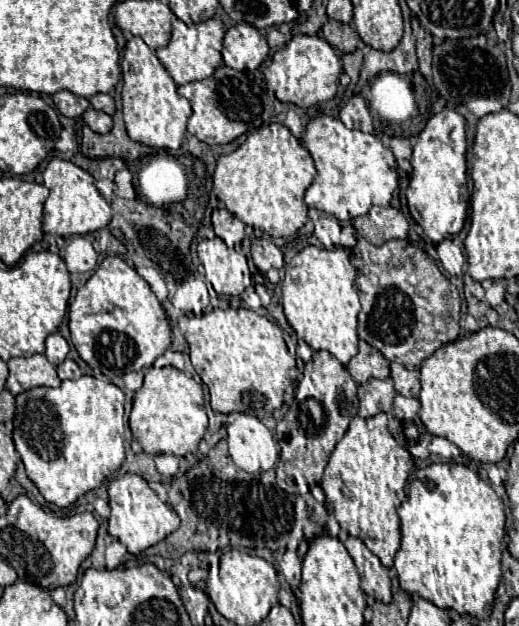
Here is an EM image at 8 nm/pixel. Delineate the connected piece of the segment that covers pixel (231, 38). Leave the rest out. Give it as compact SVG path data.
M233 25L227 29L221 51L226 66L252 73L267 59L269 45L253 25Z

